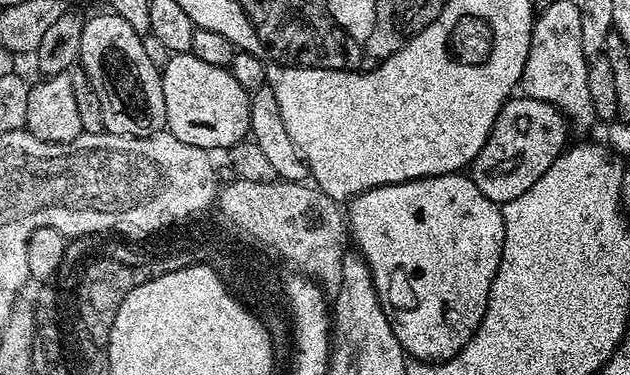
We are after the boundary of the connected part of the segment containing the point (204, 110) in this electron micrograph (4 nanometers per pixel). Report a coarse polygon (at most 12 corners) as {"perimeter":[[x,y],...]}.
{"perimeter":[[176,53],[161,70],[166,132],[230,150],[251,99],[230,68]]}

